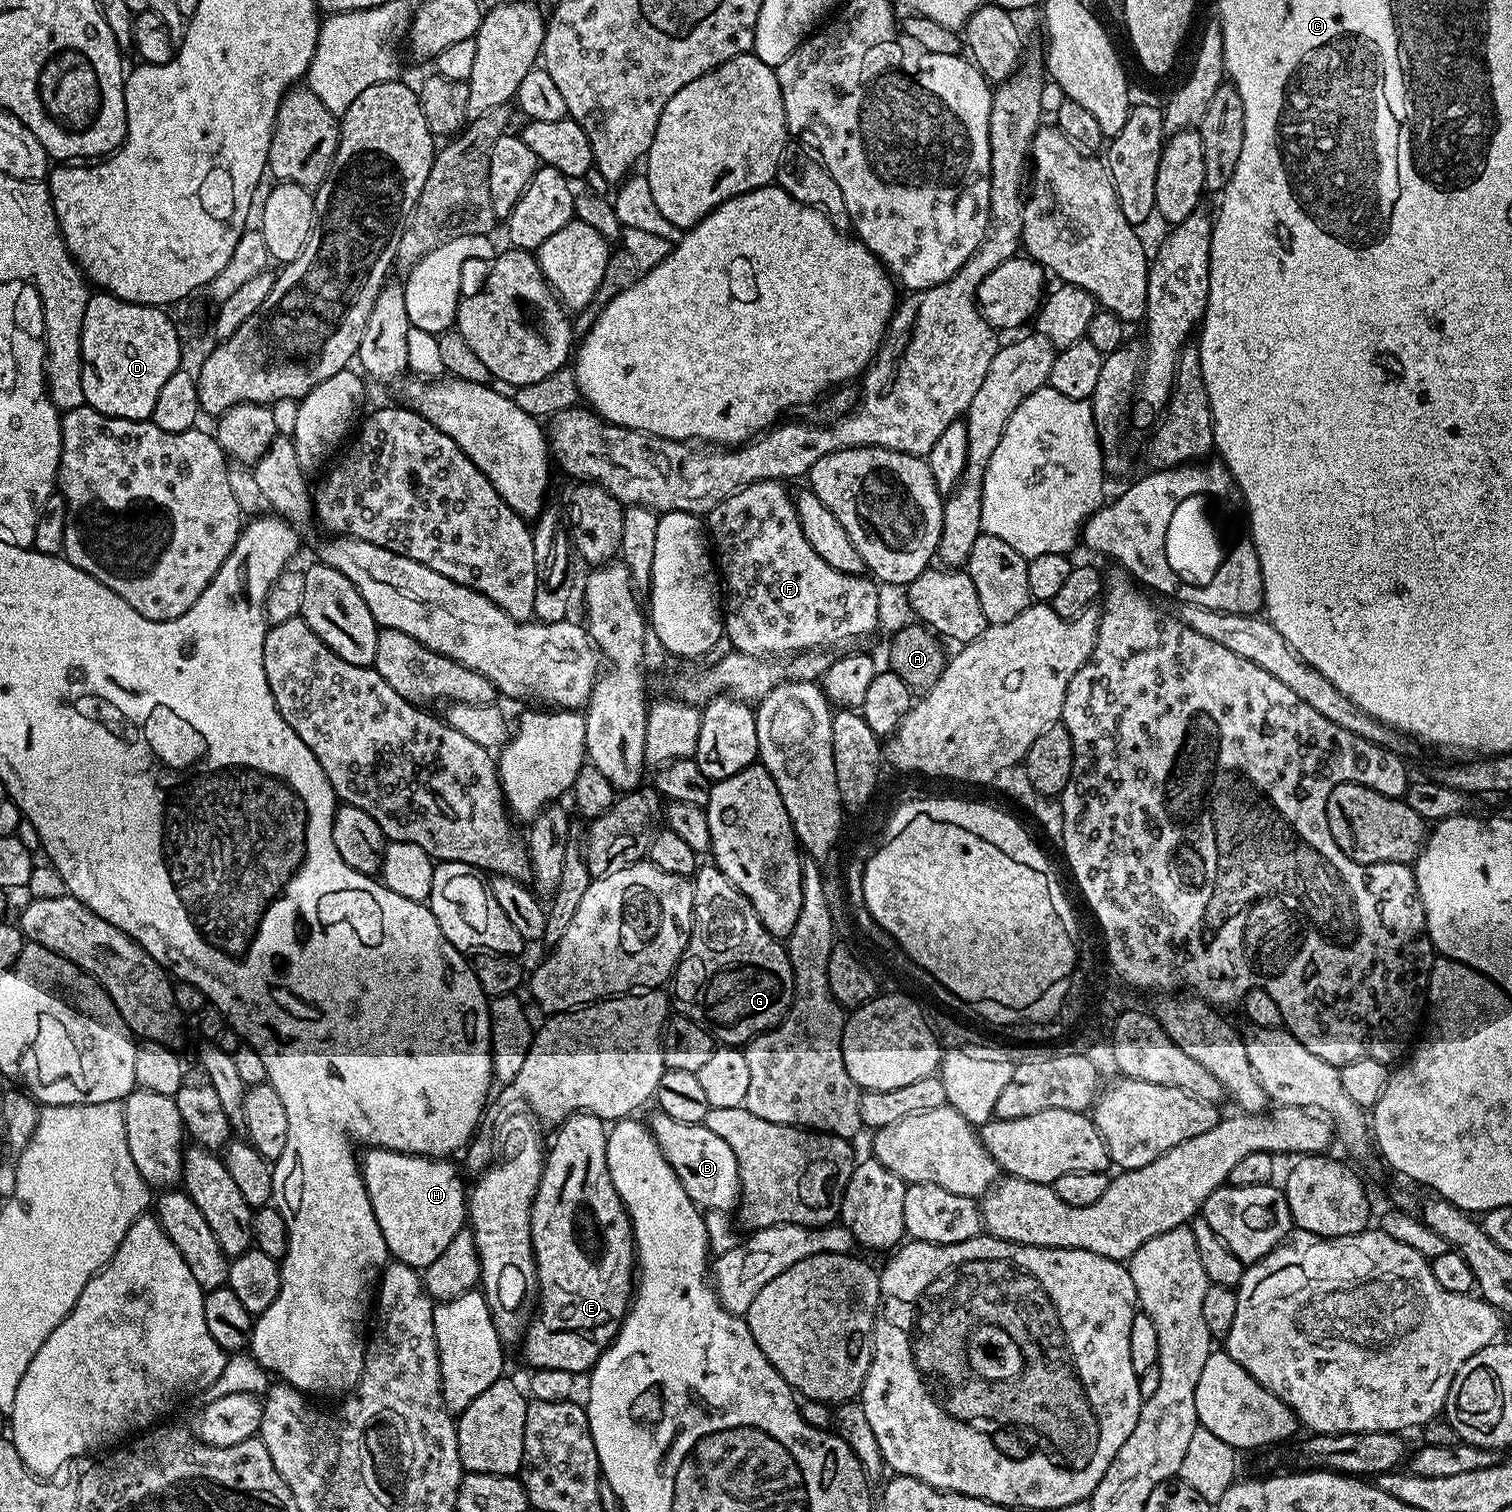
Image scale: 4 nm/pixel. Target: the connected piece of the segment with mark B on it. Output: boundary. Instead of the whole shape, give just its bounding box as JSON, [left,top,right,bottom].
[646,1110,740,1212]

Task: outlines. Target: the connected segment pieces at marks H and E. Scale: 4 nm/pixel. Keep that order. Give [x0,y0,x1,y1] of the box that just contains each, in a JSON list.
[[359,1148,466,1270],[522,1112,636,1373]]

